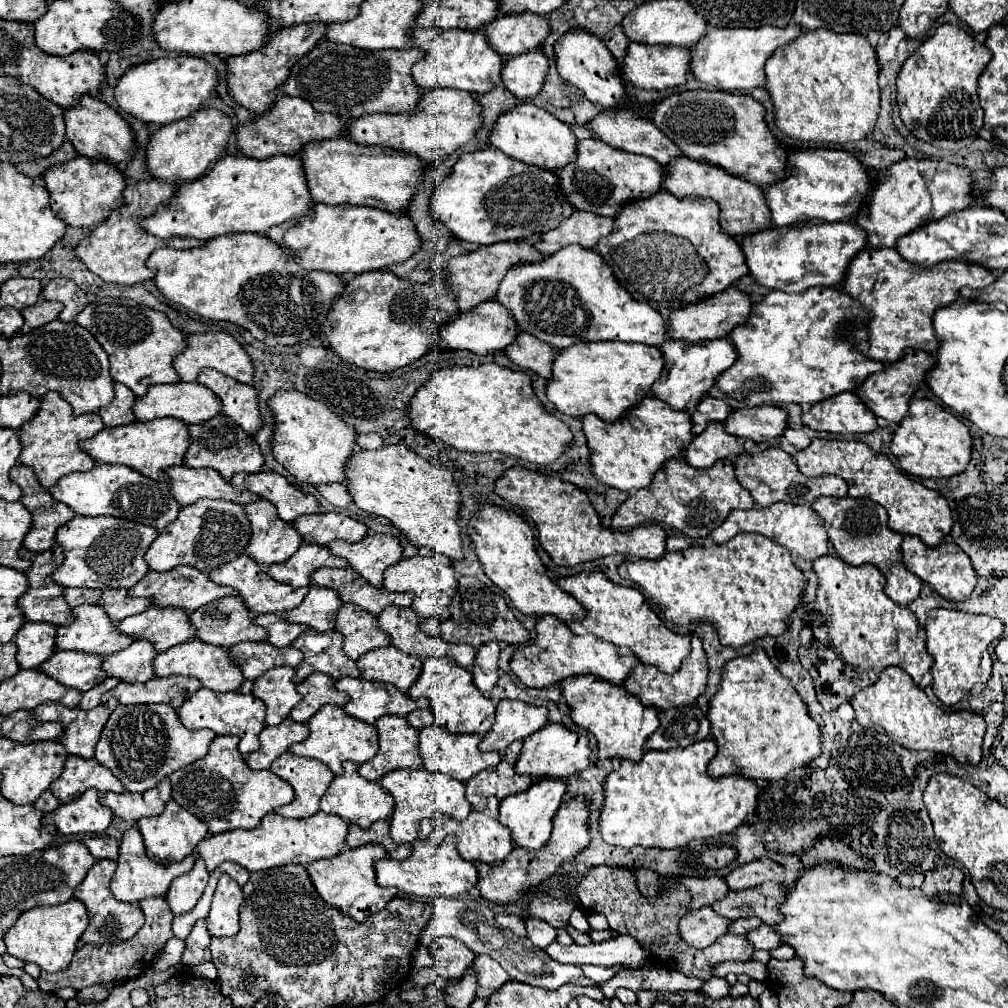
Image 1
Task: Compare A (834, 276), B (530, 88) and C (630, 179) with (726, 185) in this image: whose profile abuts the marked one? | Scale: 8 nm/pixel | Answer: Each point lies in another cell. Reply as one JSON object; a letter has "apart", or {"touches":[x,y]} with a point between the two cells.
{"A":{"touches":[755,232]},"B":"apart","C":{"touches":[663,177]}}

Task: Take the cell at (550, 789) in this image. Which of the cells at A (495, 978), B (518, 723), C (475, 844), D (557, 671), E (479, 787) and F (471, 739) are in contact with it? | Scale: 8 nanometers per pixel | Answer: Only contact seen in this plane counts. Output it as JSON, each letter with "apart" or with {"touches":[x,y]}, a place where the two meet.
{"A":"apart","B":"apart","C":{"touches":[503,824]},"D":"apart","E":{"touches":[519,792]},"F":"apart"}

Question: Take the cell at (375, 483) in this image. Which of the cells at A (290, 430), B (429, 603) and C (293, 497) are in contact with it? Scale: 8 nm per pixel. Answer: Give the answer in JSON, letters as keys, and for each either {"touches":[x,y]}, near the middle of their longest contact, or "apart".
{"A":{"touches":[346,465]},"B":{"touches":[444,556]},"C":"apart"}

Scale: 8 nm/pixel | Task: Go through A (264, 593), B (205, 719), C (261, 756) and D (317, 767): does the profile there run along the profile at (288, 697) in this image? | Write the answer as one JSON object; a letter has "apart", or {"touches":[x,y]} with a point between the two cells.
{"A":"apart","B":{"touches":[263,705]},"C":{"touches":[278,723]},"D":"apart"}

